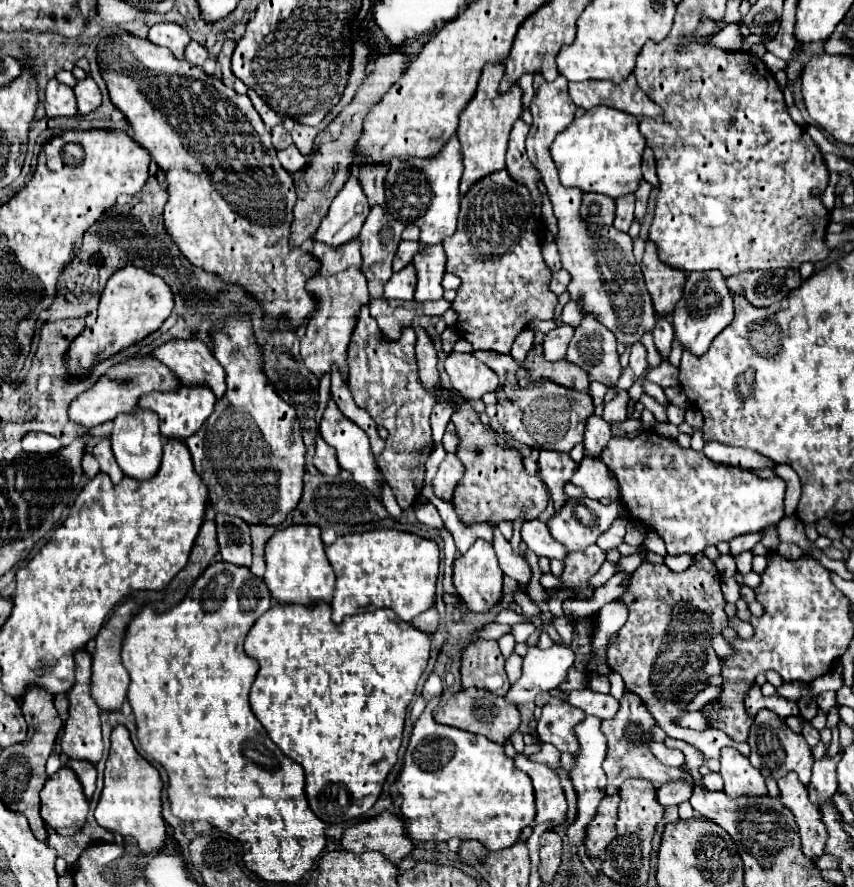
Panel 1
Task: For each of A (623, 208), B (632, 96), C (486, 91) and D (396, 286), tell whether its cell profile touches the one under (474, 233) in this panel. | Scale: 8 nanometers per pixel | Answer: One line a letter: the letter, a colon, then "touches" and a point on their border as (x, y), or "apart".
A: apart
B: apart
C: touches (481, 178)
D: apart

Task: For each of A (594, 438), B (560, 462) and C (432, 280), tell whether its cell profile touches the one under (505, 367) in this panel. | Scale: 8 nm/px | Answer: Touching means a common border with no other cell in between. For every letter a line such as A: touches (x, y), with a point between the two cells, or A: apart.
A: touches (584, 427)
B: touches (555, 449)
C: apart

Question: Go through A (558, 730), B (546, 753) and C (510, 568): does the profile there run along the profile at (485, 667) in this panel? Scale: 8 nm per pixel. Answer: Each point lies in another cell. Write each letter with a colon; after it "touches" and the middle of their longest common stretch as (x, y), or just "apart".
A: apart
B: apart
C: apart

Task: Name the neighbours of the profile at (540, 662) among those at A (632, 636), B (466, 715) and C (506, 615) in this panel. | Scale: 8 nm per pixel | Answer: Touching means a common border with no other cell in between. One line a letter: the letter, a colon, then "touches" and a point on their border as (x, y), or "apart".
A: apart
B: touches (509, 701)
C: apart

